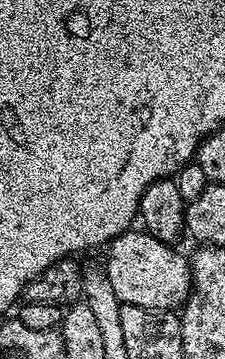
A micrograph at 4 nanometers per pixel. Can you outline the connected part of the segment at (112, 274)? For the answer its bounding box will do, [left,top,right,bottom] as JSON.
[105,230,193,312]

